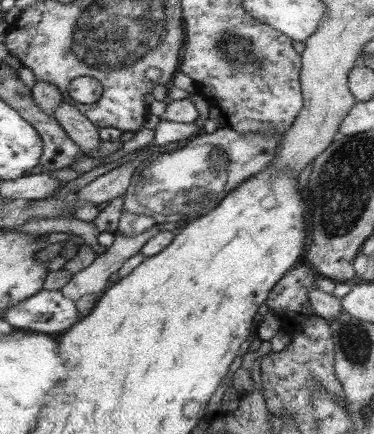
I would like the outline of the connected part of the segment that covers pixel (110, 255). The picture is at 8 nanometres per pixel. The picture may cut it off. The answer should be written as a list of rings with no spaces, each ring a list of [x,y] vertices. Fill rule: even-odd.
[[[153,225],[151,229],[139,233],[139,235],[133,235],[133,237],[127,237],[127,235],[121,235],[121,233],[113,233],[115,239],[113,239],[113,245],[103,251],[101,255],[95,257],[95,261],[91,265],[87,265],[85,269],[77,271],[69,283],[65,283],[61,287],[61,293],[73,301],[81,299],[83,295],[87,293],[95,293],[95,295],[101,295],[107,287],[109,287],[109,281],[107,277],[111,273],[115,273],[129,257],[137,255],[141,251],[141,247],[151,241],[151,237],[159,235],[163,229],[159,229],[159,225]]]

